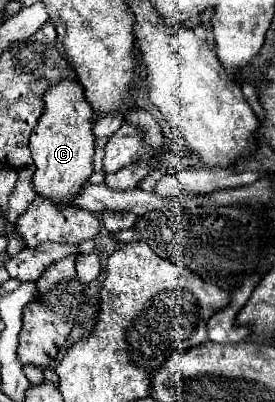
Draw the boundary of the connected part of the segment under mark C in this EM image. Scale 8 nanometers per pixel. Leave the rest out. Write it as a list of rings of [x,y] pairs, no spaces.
[[[62,80],[58,86],[52,86],[46,92],[44,102],[46,110],[30,136],[30,150],[36,164],[32,186],[38,196],[56,206],[72,206],[72,200],[80,194],[92,174],[92,110],[86,102],[84,88],[76,80]]]

